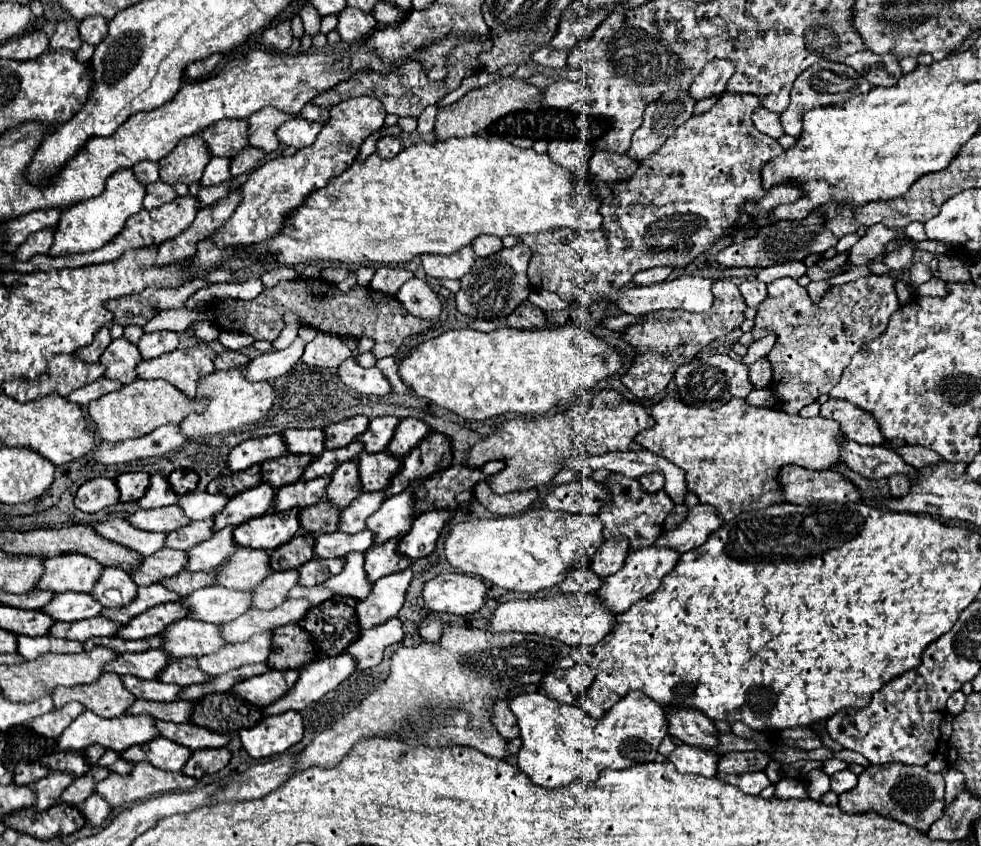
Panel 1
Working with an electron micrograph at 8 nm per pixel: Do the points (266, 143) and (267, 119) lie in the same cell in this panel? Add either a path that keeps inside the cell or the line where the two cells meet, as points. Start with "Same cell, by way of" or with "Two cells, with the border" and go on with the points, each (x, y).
Same cell, by way of (266, 131)

